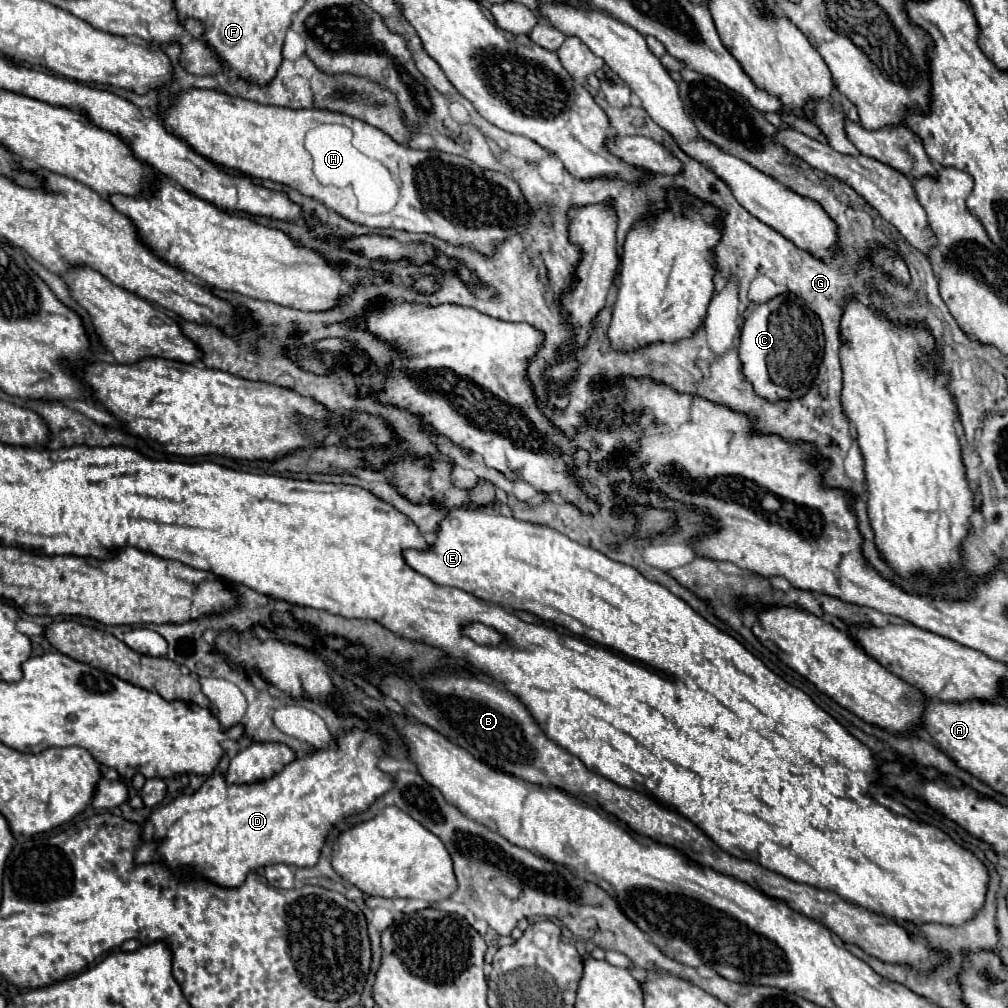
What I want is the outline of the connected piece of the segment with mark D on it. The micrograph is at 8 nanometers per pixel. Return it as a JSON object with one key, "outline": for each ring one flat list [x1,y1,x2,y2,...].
{"outline":[[352,728,338,734,334,748,314,750,304,758,296,758,270,780,228,786,222,776,212,776,194,794,178,796,164,808,154,810,148,822,154,826,156,840,160,840,162,858,174,872,192,870,214,884,236,888,246,880,248,872,260,866,278,862,316,866,330,830,344,818,366,812,376,798,394,788,394,778,378,768,382,758,386,758,386,740,376,730]]}

